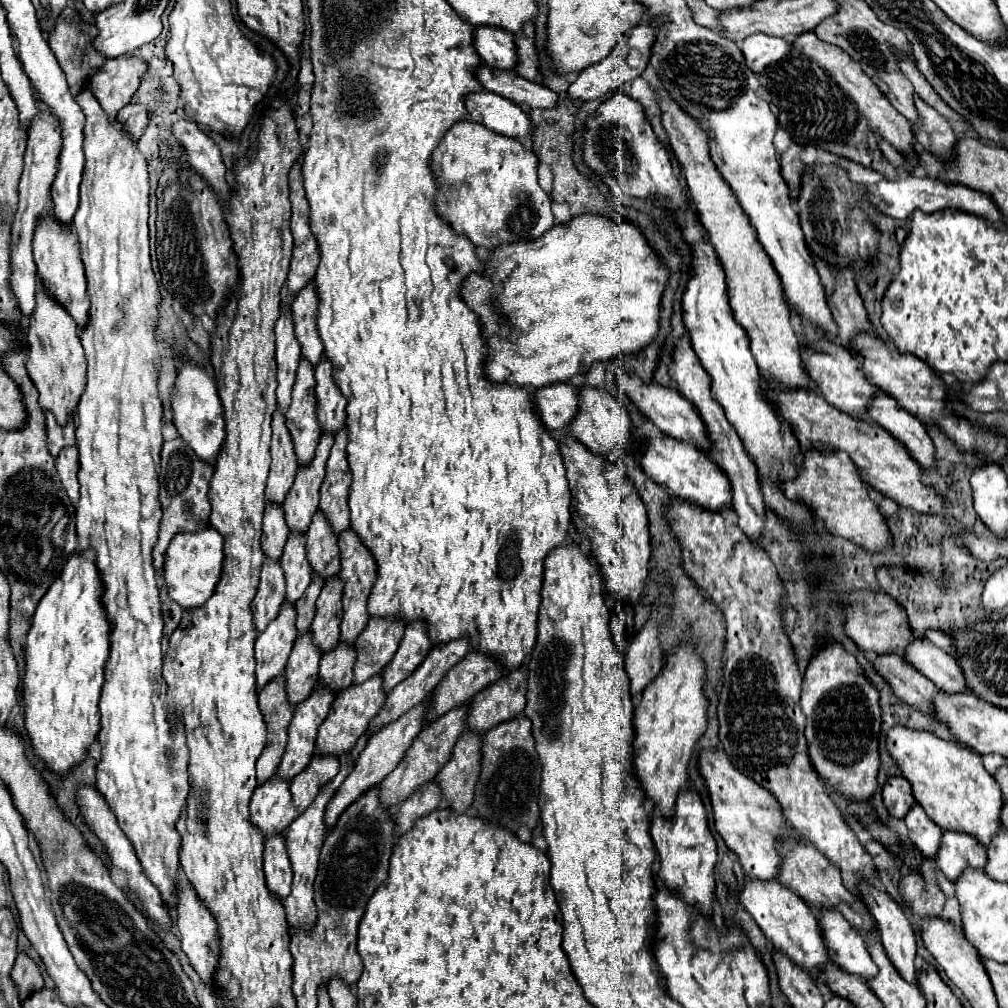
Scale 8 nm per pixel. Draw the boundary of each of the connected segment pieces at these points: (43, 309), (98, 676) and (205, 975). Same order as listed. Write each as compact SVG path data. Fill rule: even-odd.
M44 286L36 292L36 310L28 326L28 376L40 394L40 408L54 414L58 426L64 426L76 412L78 400L86 386L86 358L78 338L76 322L60 308L52 298L48 298Z
M74 552L66 562L58 580L50 586L32 618L32 626L26 634L24 648L24 676L22 676L22 702L24 702L24 726L26 736L32 742L34 754L44 762L44 768L52 770L60 778L86 760L88 748L96 742L100 732L98 700L104 684L104 664L108 660L108 636L110 624L100 602L104 588L100 574L94 566L94 552Z
M188 882L180 884L180 894L178 894L178 904L176 904L176 924L178 924L178 932L180 932L180 942L182 942L182 950L184 954L190 958L190 964L194 966L194 970L202 976L202 980L210 986L214 970L216 970L216 962L218 962L218 926L212 918L212 914L200 904L200 900L196 898L194 888Z

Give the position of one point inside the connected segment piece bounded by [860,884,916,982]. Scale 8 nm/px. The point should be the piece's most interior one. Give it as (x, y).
(897, 936)

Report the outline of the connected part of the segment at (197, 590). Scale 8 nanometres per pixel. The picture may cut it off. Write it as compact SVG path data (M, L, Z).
M204 528L200 532L178 532L166 550L164 558L164 580L168 586L168 596L182 608L202 606L216 588L220 580L224 562L224 538L214 528Z

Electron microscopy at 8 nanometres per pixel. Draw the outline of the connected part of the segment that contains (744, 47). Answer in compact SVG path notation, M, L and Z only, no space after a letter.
M752 34L746 40L742 40L738 46L744 54L744 60L752 70L756 70L756 74L762 72L768 64L784 58L790 50L788 40L766 36L766 34Z

